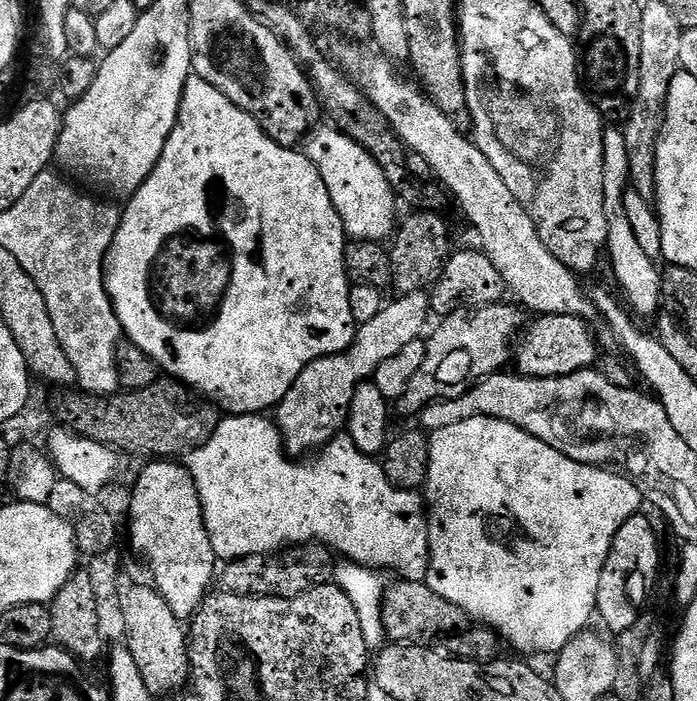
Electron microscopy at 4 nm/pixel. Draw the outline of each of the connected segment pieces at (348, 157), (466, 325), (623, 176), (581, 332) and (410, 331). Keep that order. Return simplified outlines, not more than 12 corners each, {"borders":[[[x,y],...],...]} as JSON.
{"borders":[[[313,135],[306,155],[352,240],[387,241],[397,193],[346,135]],[[515,303],[451,312],[398,408],[415,417],[497,375],[525,327]],[[605,127],[606,256],[637,317],[661,311],[664,281],[626,216],[626,138]],[[540,316],[514,352],[530,380],[601,359],[585,317]],[[429,293],[397,295],[349,351],[310,362],[276,405],[293,457],[345,431],[363,380],[425,335]]]}

